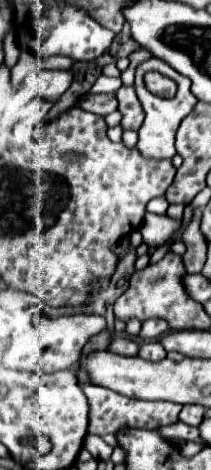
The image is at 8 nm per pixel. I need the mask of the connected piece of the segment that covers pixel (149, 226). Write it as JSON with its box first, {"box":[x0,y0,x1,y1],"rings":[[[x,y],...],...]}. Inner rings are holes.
{"box":[141,213,181,249],"rings":[[[145,213],[145,219],[141,223],[143,241],[149,249],[159,249],[163,243],[173,243],[175,233],[181,229],[181,219],[173,219],[169,215],[155,215]]]}

